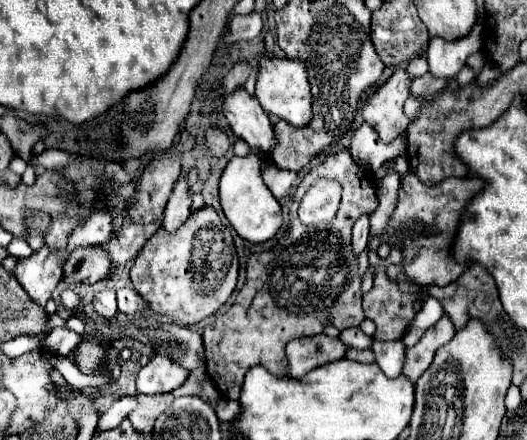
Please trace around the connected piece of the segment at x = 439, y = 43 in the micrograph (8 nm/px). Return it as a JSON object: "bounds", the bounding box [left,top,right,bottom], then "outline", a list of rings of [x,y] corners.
{"bounds":[427,25,485,79],"outline":[[[475,25],[471,35],[459,41],[445,41],[441,37],[431,39],[427,49],[429,73],[437,79],[453,79],[465,67],[465,59],[481,49],[483,41],[485,37],[481,25]]]}

